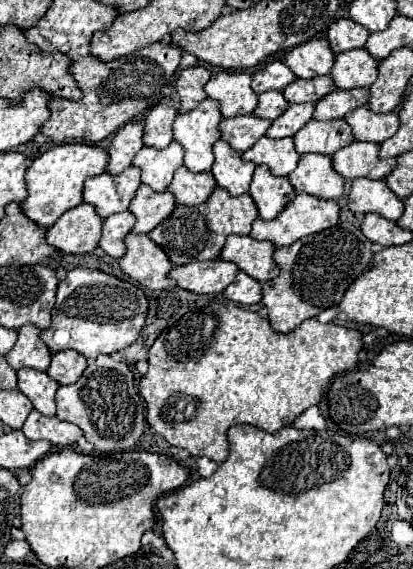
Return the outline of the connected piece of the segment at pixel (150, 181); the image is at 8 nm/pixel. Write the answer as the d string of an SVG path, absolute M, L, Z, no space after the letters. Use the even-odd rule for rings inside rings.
M171 142L167 148L157 150L157 148L141 148L135 158L133 166L141 168L141 182L153 188L155 192L163 192L171 178L173 172L181 166L181 148L177 142Z

